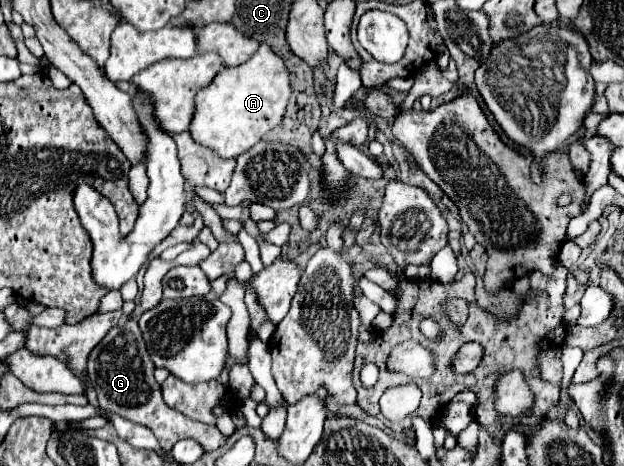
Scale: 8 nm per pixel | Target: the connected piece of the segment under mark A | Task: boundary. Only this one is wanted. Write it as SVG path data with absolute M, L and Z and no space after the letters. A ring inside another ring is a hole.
M261 43L257 53L237 67L223 67L215 79L195 97L195 115L189 125L191 137L221 157L239 157L259 143L271 129L281 125L291 97L291 73L283 59Z

